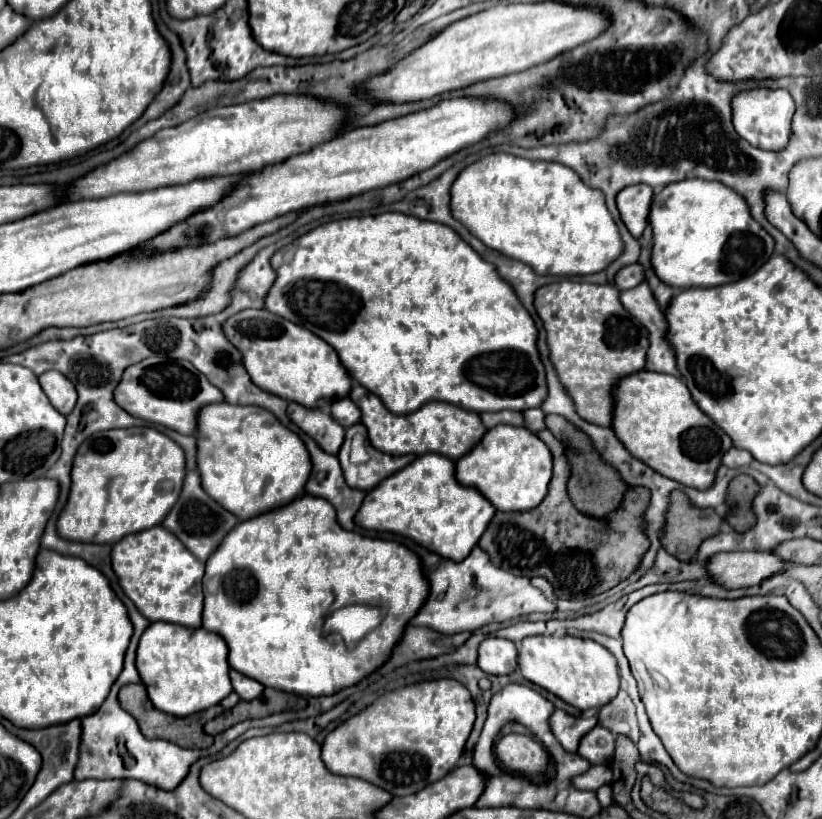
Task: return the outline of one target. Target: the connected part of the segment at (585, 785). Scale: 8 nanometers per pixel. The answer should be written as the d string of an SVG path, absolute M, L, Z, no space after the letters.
M591 766L585 774L571 778L571 784L579 790L599 790L603 784L611 784L613 774L609 766Z

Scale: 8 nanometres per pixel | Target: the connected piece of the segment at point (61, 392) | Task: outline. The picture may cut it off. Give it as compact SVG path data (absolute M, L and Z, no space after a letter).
M49 370L45 374L39 376L39 382L43 386L43 392L47 394L47 398L51 400L51 404L63 414L71 414L75 404L77 404L77 390L73 386L73 382L69 382L63 374Z

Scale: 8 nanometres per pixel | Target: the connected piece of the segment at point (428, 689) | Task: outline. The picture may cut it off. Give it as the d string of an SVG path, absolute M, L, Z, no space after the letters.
M449 678L421 682L415 686L389 692L387 696L381 696L377 702L367 706L361 714L337 726L325 738L321 756L325 766L333 774L355 776L375 786L381 786L393 792L395 796L407 796L445 778L445 774L457 766L457 760L461 758L465 742L473 730L473 722L475 722L475 704L465 686Z

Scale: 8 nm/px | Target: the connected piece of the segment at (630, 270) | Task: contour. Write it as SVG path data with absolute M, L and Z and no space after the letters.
M641 264L625 266L625 268L615 276L615 282L617 282L617 288L619 288L619 290L631 290L631 288L639 286L643 280L645 280L645 274L643 274L643 266L641 266Z

